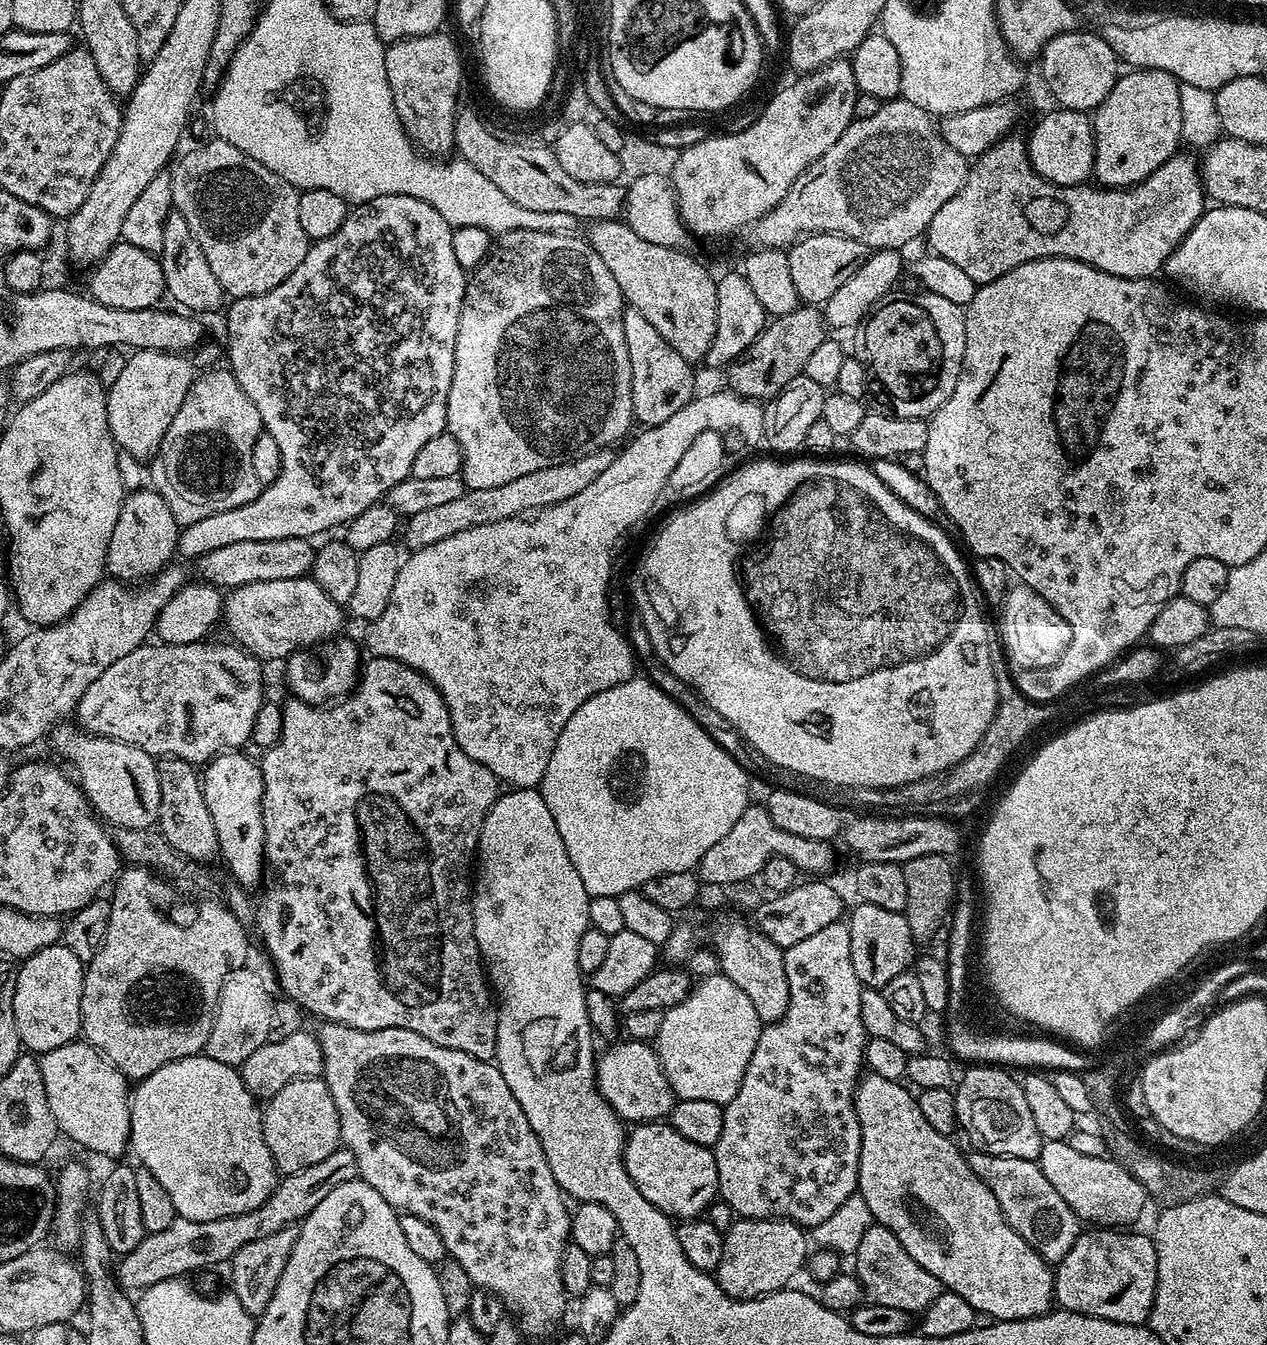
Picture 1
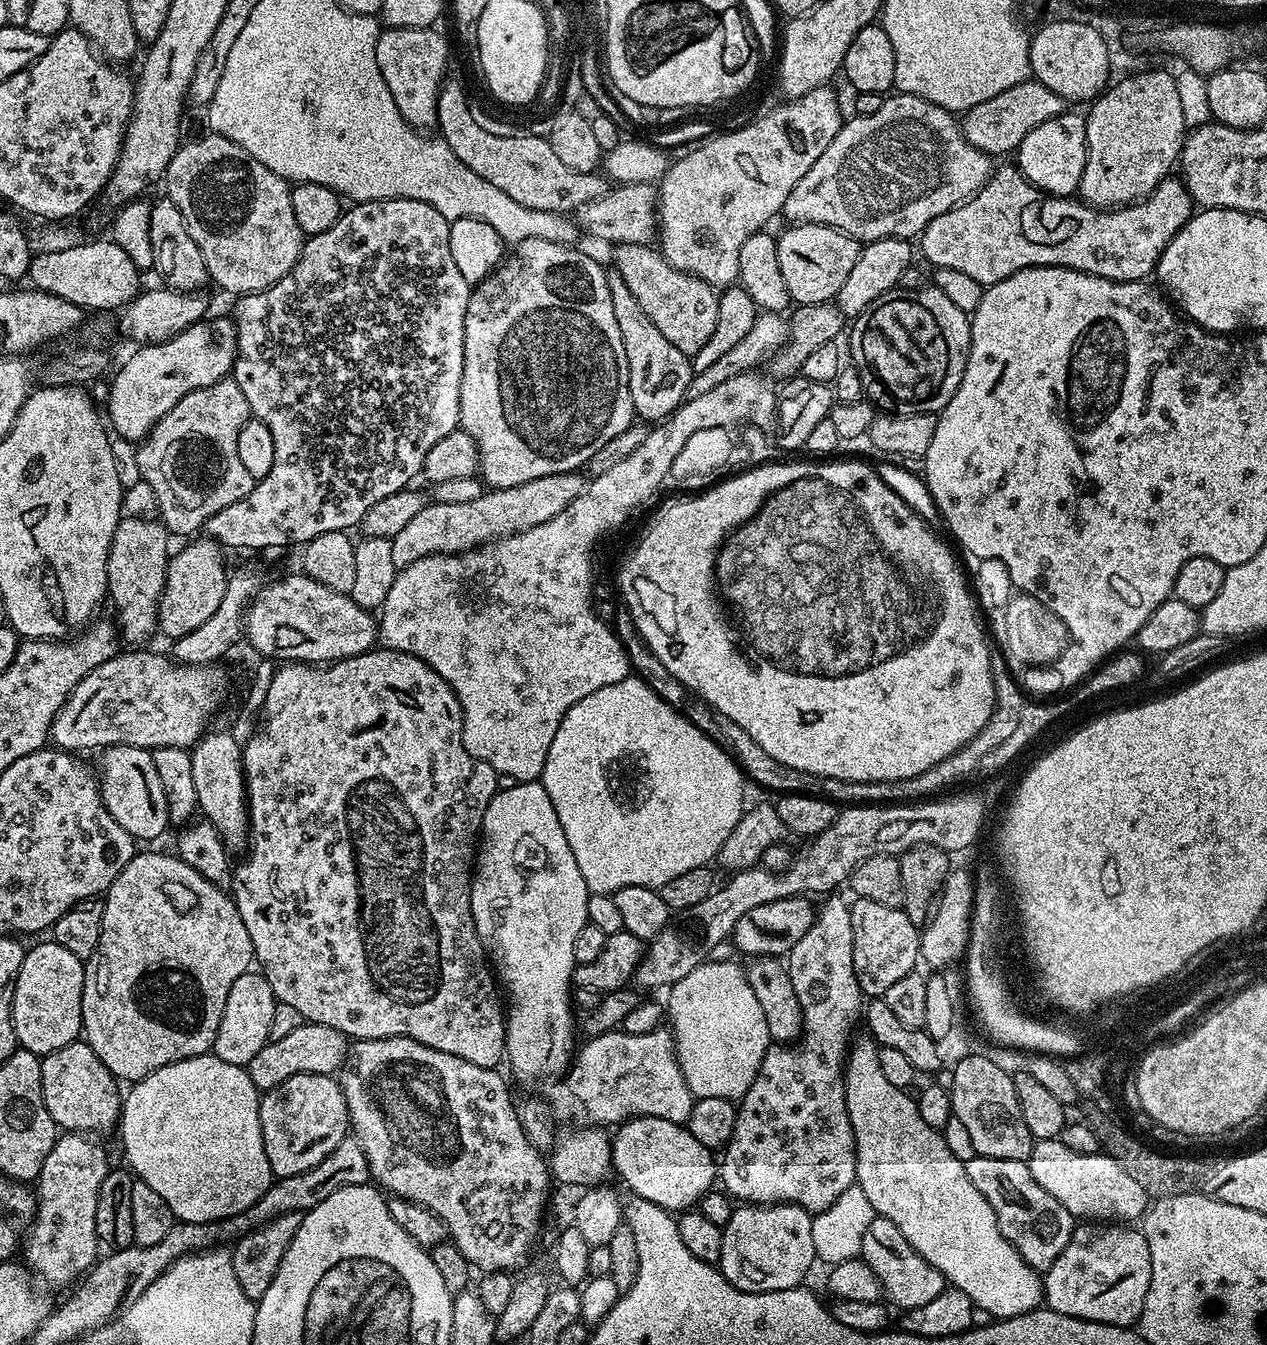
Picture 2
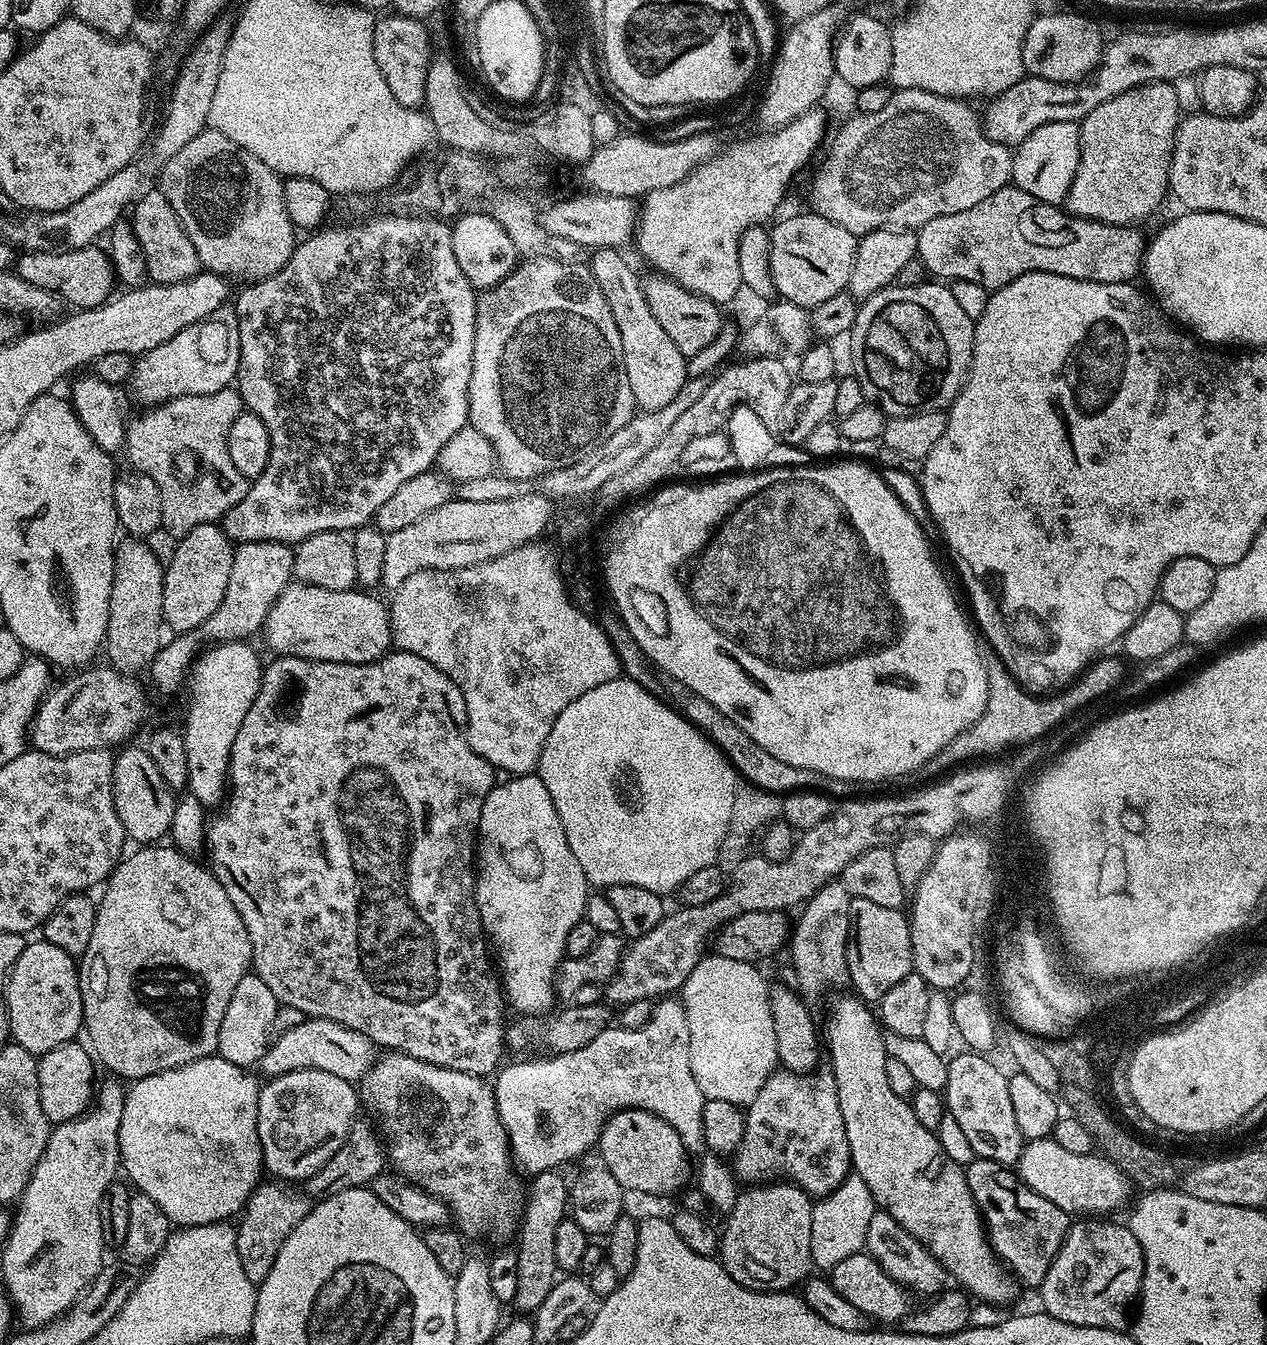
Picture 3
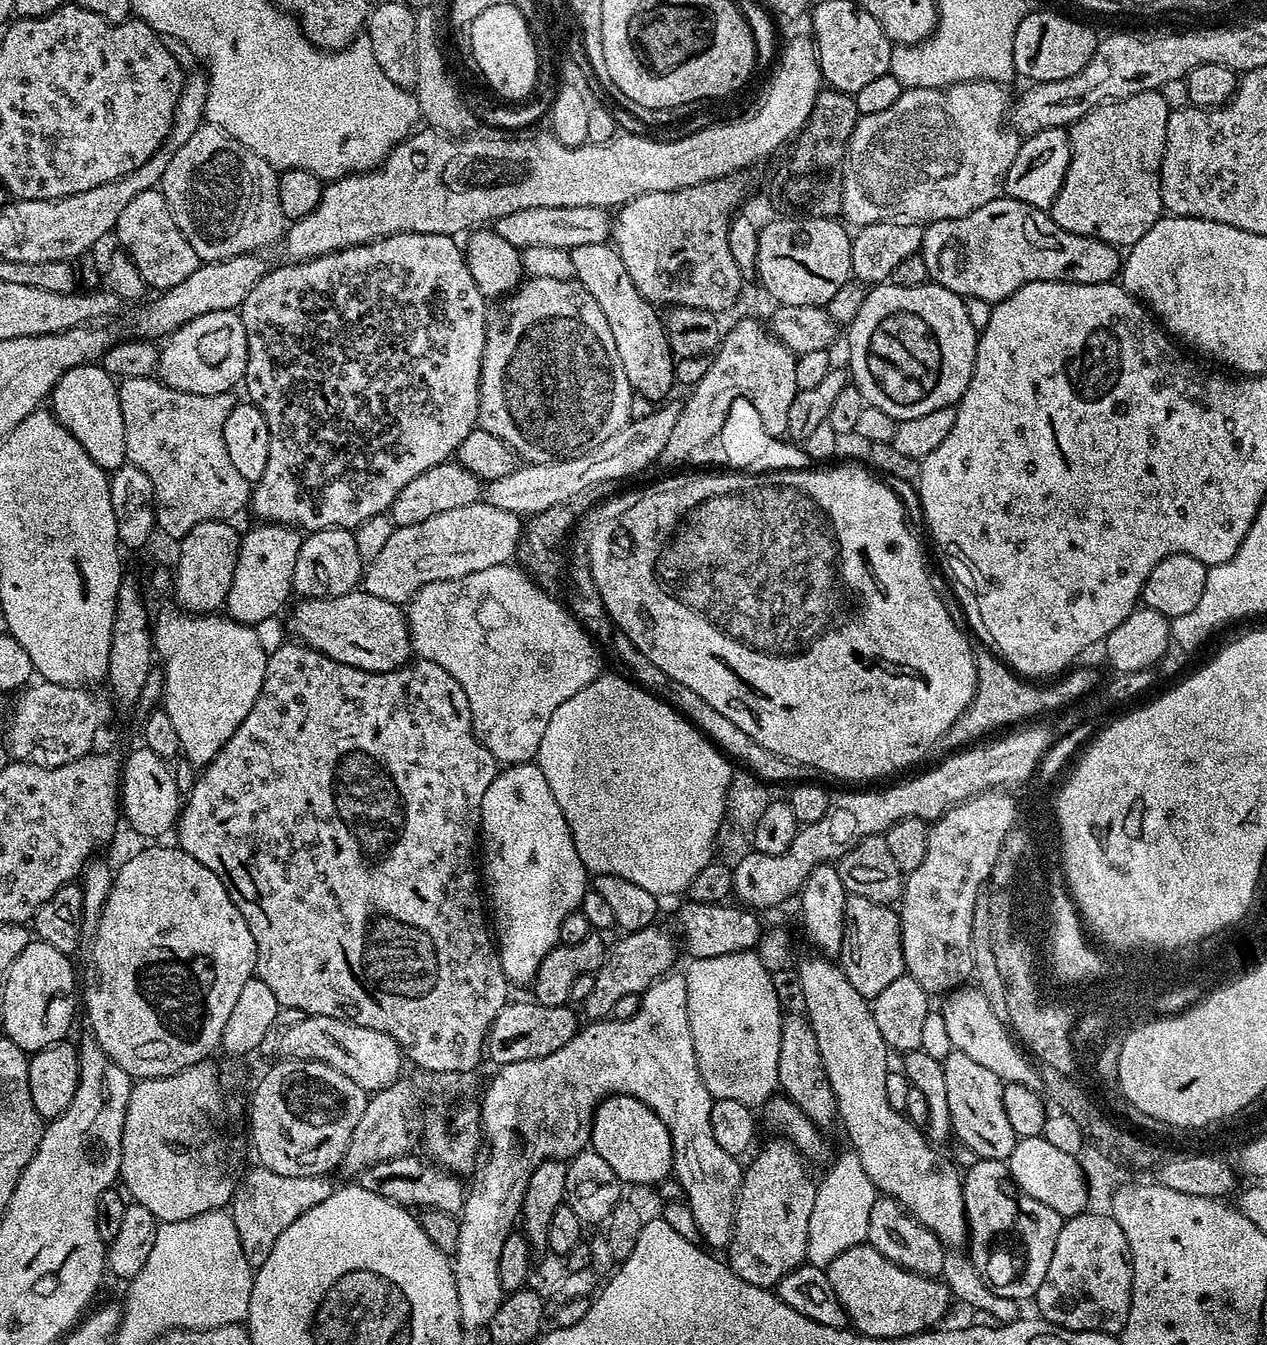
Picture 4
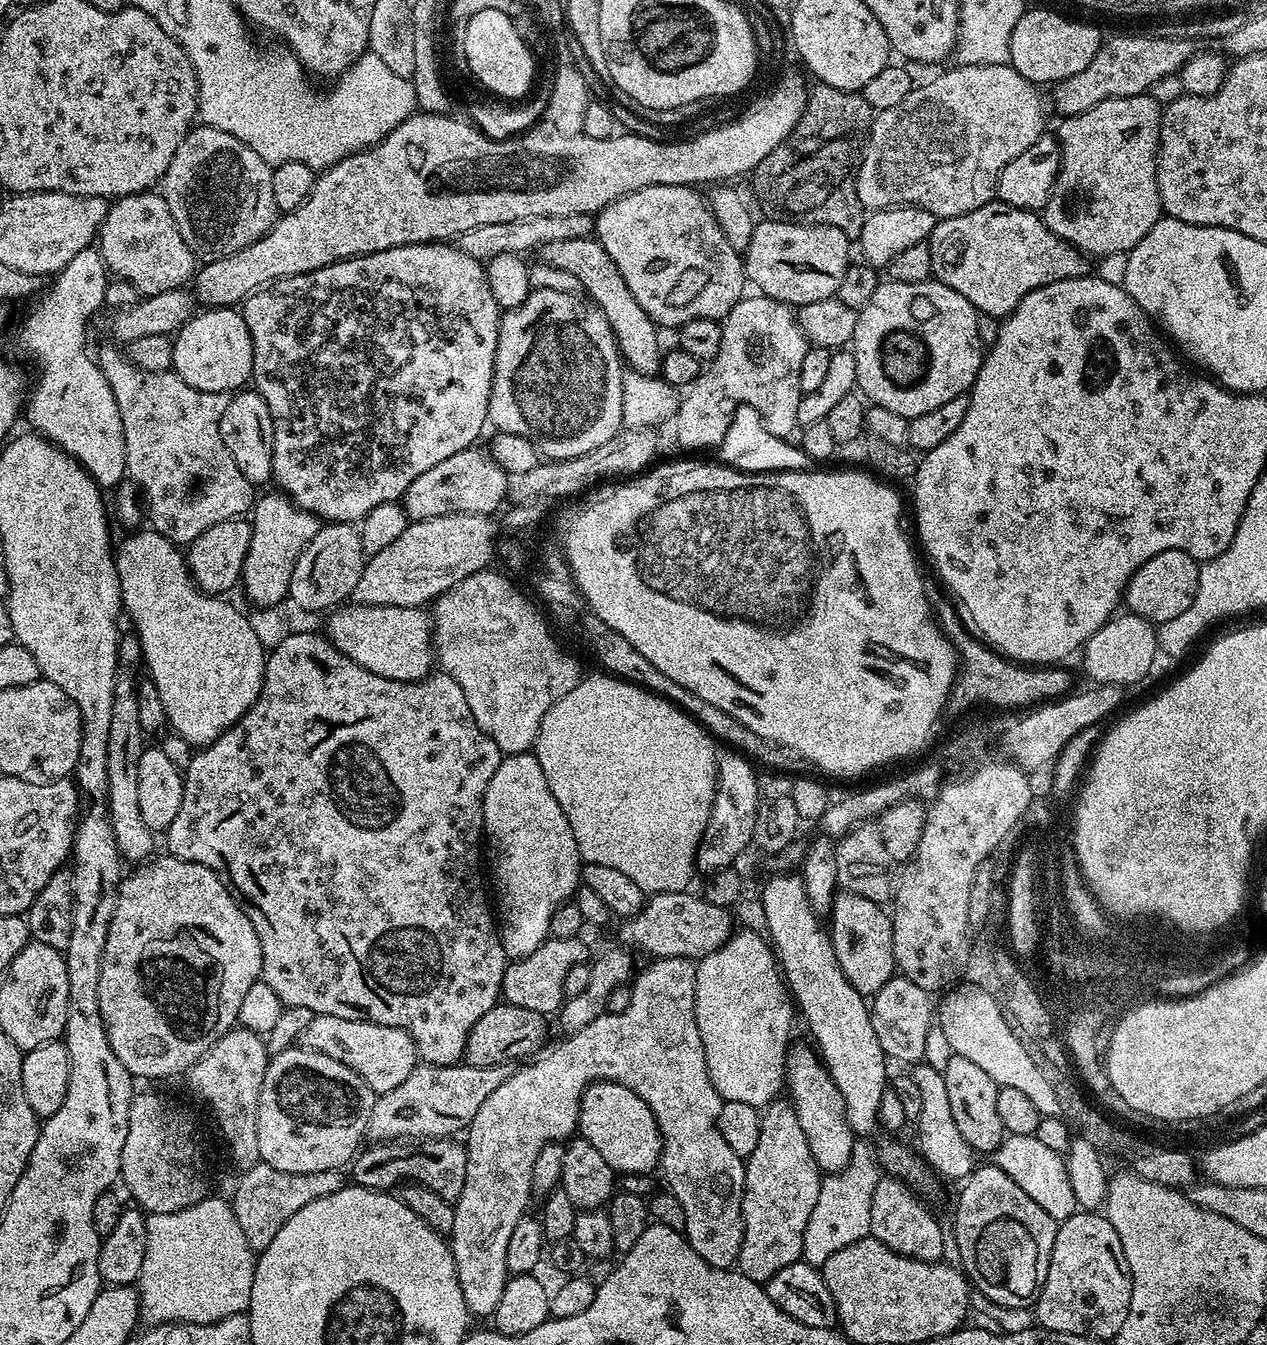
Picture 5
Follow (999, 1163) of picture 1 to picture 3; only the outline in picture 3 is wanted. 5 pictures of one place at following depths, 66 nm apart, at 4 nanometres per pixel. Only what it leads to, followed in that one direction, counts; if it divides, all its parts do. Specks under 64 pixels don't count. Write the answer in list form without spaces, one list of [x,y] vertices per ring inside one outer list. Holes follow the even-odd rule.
[[[976,1158],[973,1161],[972,1165],[967,1165],[966,1175],[970,1186],[970,1194],[976,1205],[980,1207],[980,1214],[984,1218],[988,1243],[992,1245],[993,1252],[1007,1265],[1013,1277],[1021,1285],[1039,1286],[1046,1278],[1046,1270],[1050,1270],[1058,1250],[1064,1245],[1064,1239],[1070,1227],[1070,1216],[1053,1202],[1047,1201],[1046,1198],[1035,1193],[1030,1186],[1024,1184],[1011,1167],[993,1160]]]

